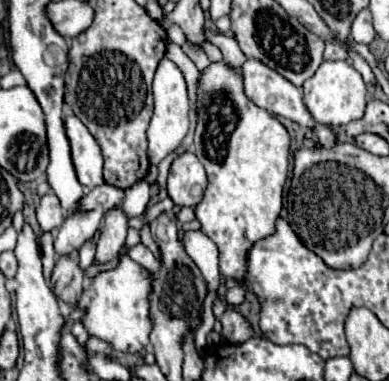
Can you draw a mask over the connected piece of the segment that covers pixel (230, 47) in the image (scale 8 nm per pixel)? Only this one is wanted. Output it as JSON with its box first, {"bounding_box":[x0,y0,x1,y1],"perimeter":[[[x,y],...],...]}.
{"bounding_box":[207,30,247,70],"perimeter":[[[207,30],[207,38],[209,38],[211,44],[215,44],[215,46],[221,50],[223,60],[225,60],[225,64],[227,64],[231,70],[239,70],[241,64],[247,60],[247,58],[243,56],[243,52],[239,50],[235,38],[229,38],[229,36],[223,36],[223,34],[213,34],[213,32],[209,32],[209,30]]]}

